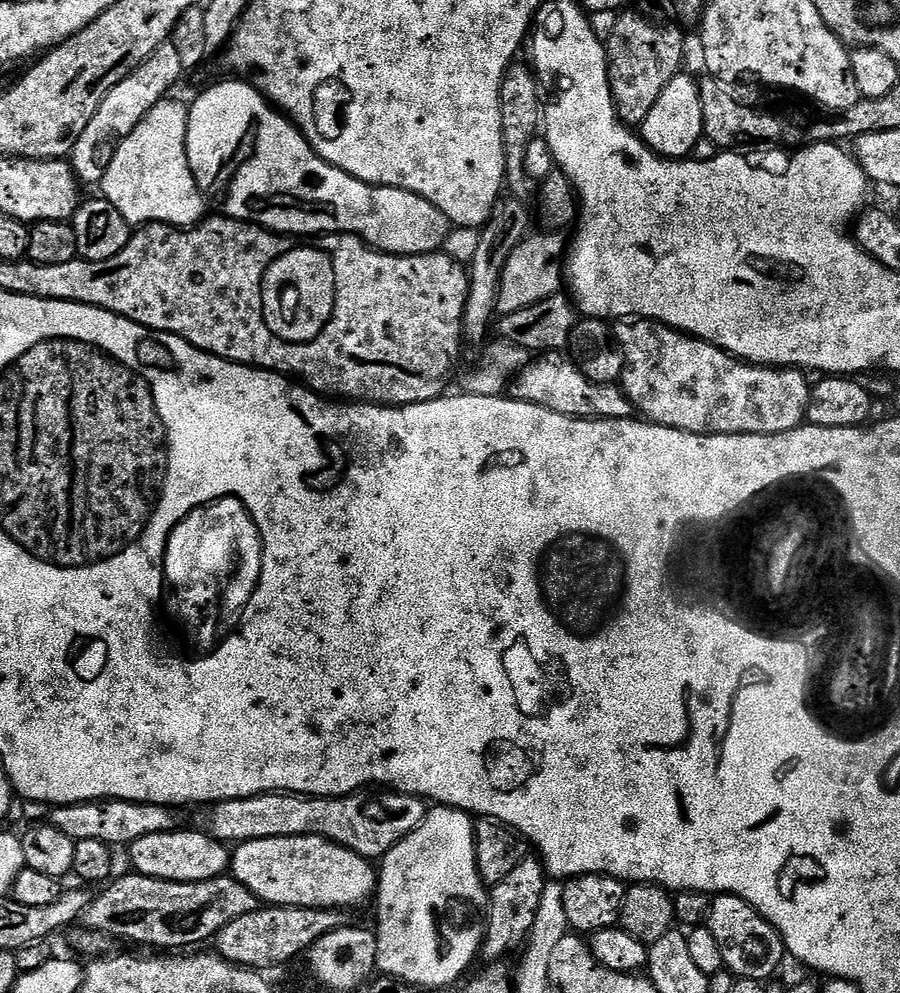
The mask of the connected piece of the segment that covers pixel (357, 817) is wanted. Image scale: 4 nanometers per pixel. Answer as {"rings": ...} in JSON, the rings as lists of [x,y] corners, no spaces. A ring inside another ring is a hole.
{"rings":[[[361,790],[351,796],[298,796],[291,792],[265,792],[263,796],[251,796],[241,800],[221,800],[207,809],[203,831],[215,840],[223,840],[235,846],[246,840],[282,838],[283,836],[320,836],[332,840],[360,856],[382,858],[406,834],[413,832],[422,822],[426,811],[425,801],[419,796],[391,790]]]}

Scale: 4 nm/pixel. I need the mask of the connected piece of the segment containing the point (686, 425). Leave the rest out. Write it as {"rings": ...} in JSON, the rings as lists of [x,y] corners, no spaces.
{"rings":[[[626,316],[617,319],[614,331],[624,359],[618,383],[630,398],[633,409],[645,421],[699,436],[773,436],[786,434],[805,423],[812,384],[801,369],[745,364],[710,342],[687,336],[677,328],[651,318]]]}

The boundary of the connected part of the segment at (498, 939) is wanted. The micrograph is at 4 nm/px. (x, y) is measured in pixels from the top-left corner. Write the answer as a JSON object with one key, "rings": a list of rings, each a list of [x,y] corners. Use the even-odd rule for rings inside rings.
{"rings":[[[526,858],[522,862],[518,862],[518,866],[514,866],[514,871],[506,874],[506,878],[502,878],[502,882],[491,885],[488,892],[488,907],[486,909],[486,923],[484,926],[484,940],[480,943],[479,955],[485,956],[485,961],[500,962],[505,958],[507,952],[512,952],[521,947],[527,941],[528,932],[534,924],[534,914],[538,912],[538,901],[542,898],[542,890],[546,883],[546,873],[543,864],[539,859]]]}

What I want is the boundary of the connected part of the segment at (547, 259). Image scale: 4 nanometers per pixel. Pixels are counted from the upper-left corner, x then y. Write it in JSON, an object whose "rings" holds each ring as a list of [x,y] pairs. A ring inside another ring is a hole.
{"rings":[[[544,230],[541,236],[525,235],[520,245],[510,254],[500,279],[500,299],[498,312],[500,316],[514,314],[514,310],[526,310],[539,300],[557,295],[566,280],[566,240],[556,230]]]}

